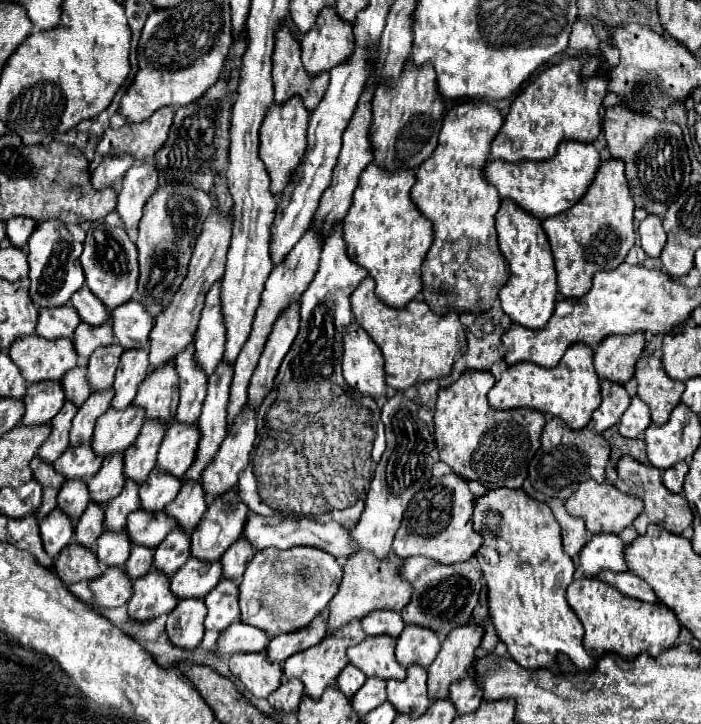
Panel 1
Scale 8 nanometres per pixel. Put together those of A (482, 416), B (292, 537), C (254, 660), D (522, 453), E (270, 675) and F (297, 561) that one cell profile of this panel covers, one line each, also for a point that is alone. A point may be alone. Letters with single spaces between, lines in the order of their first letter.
A D
B
C E
F

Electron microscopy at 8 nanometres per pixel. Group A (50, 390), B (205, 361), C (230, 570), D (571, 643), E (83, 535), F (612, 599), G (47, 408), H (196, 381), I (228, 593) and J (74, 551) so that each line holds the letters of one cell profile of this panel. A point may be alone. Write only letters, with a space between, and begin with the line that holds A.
A G
B
C
D
E
F
H
I
J

